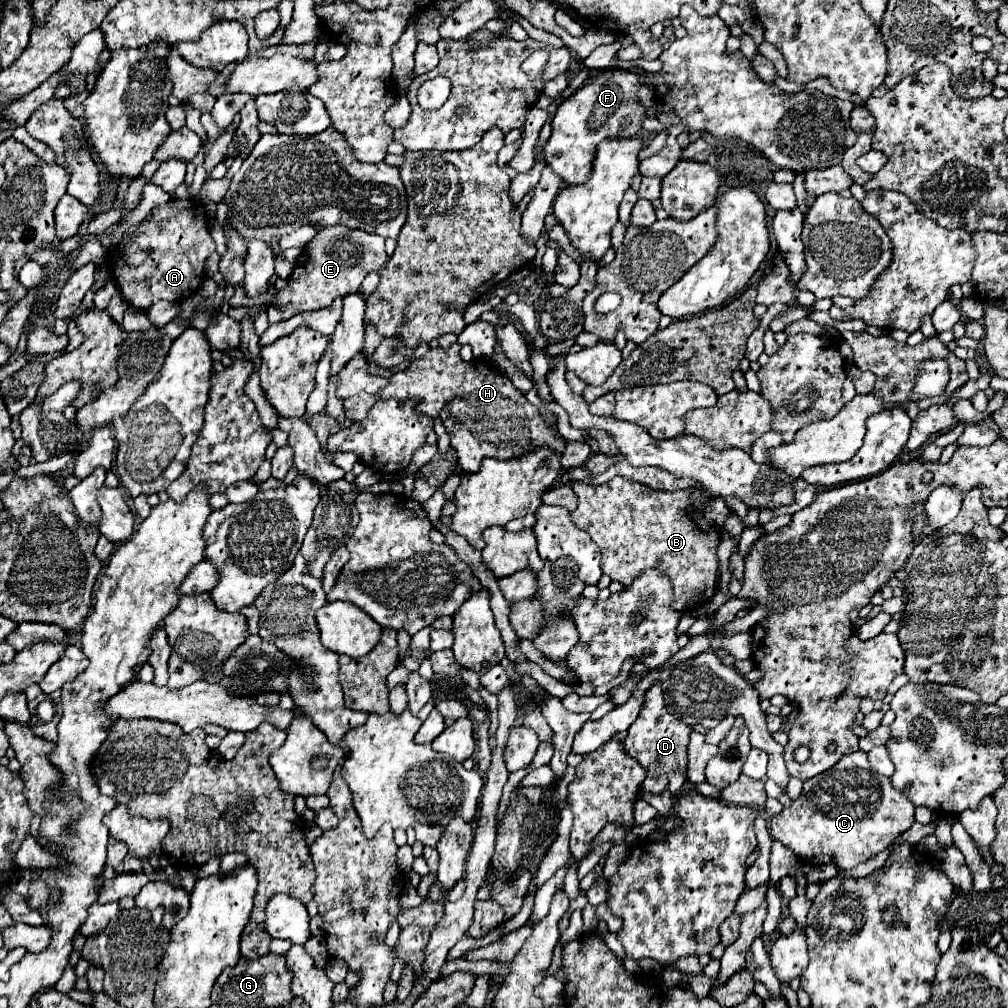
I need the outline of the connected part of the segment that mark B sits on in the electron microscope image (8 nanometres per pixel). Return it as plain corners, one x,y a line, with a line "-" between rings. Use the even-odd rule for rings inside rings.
615,477
609,483
603,485
591,485
585,481
575,481
573,485
575,495
579,497
577,509
571,513
573,523
583,529
591,541
601,551
601,569
611,577
611,581
617,581
625,587
629,587
647,567
659,569
663,575
671,579
673,585
673,607
679,613
691,613
705,605
705,601
711,601
711,597
717,593
717,545
719,545
719,533
717,529
703,517
703,507
711,499
709,493
703,489
703,485
695,485
691,489
677,489
677,491
653,491
643,483
631,481
627,477
-
693,489
701,491
703,503
695,503
691,499

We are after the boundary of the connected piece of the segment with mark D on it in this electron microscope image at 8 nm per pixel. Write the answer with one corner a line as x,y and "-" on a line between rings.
653,685
647,691
647,701
637,717
637,721
629,727
625,737
625,749
637,761
643,761
647,769
647,781
643,781
643,791
663,793
669,791
677,795
683,785
687,783
687,741
689,741
691,727
683,721
677,721
671,713
667,713
663,705
661,685

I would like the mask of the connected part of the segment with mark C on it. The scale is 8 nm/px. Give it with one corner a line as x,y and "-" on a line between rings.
865,751
845,755
835,767
819,777
803,783
803,793
791,807
785,807
781,815
771,819
771,835
789,847
799,859
811,865
835,865
837,869
853,869
859,863
869,861
883,849
887,849
901,833
915,823
915,807
903,793
893,789
891,781
875,773
867,761

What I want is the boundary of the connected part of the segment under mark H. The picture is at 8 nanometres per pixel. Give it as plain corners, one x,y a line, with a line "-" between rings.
459,343
451,345
449,349
429,349
423,357
415,359
409,369
393,373
391,385
383,389
379,397
357,393
355,397
345,399
345,417
351,421
363,421
363,417
367,417
367,409
377,399
421,397
423,401
417,405
417,409
445,421
451,435
451,447
457,451
459,465
465,473
479,471
485,457
505,461
529,455
539,447
549,447
561,455
565,441
557,435
555,427
549,427
539,409
533,407
503,373
493,369
489,361
465,363
459,355
459,349

